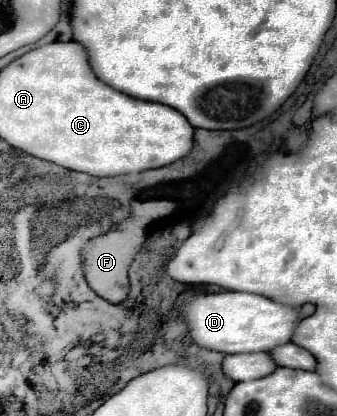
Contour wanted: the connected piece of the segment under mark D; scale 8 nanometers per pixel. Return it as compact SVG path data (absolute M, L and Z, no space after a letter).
M209 293L195 297L187 307L183 307L185 319L189 323L191 337L197 345L215 349L221 353L253 353L271 351L279 345L291 341L293 331L299 325L299 309L281 305L269 297L255 293Z

